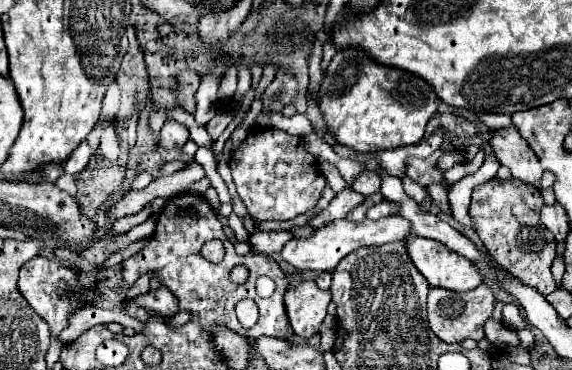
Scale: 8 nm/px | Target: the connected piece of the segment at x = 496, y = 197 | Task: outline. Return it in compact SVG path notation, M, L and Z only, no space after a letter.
M494 177L472 189L470 215L488 253L514 277L526 281L526 285L538 289L538 293L548 295L556 289L556 281L550 271L556 257L556 241L554 235L540 223L542 205L542 195L534 189L534 185L522 185L522 181L514 179L500 181Z

